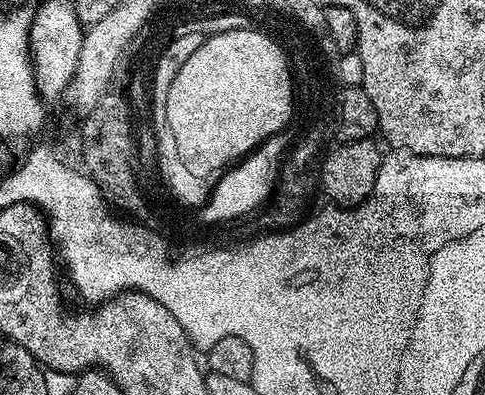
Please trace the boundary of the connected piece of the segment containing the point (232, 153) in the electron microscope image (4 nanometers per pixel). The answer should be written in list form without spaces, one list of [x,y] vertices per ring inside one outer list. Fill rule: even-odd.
[[[253,29],[209,35],[199,52],[179,68],[179,76],[175,76],[167,95],[167,121],[173,126],[177,146],[181,146],[185,167],[219,168],[235,159],[241,151],[249,150],[257,138],[266,138],[273,130],[284,131],[289,126],[285,120],[285,62],[281,50]]]

